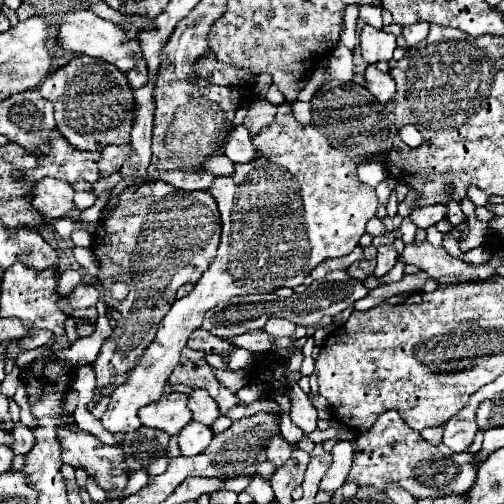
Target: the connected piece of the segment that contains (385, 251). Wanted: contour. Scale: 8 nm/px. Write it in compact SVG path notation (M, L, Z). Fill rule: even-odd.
M381 245L381 247L377 247L377 267L375 267L375 275L377 277L383 277L383 275L387 275L391 269L393 269L393 265L397 263L397 251L395 251L395 247L393 245Z

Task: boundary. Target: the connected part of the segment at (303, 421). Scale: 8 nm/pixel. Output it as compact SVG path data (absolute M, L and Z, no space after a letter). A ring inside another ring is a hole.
M298 383L291 385L291 421L307 435L317 429L317 409Z

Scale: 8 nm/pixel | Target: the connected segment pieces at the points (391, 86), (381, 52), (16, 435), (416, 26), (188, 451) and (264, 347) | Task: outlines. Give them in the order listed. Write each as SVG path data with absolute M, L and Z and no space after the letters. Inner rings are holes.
M369 65L365 69L365 87L371 91L371 95L381 101L381 103L387 103L393 93L395 93L395 81L389 73L381 73L375 65Z
M365 25L361 31L361 55L367 63L377 61L391 61L395 51L395 37L375 29L371 25Z
M15 423L11 435L13 435L13 443L9 443L9 449L15 455L29 453L29 449L33 447L33 433L31 433L31 429L25 427L23 423Z
M417 21L409 27L403 27L403 37L407 41L407 47L413 47L415 43L423 41L427 37L427 33L429 33L429 23L427 21Z
M191 421L179 433L179 449L181 455L197 455L207 449L209 441L213 439L213 431L207 425Z
M263 329L243 333L243 335L233 337L233 339L227 339L227 341L229 341L231 345L241 347L241 349L247 349L247 351L251 351L251 353L265 353L265 351L271 351L271 347L273 347L269 333L265 333Z

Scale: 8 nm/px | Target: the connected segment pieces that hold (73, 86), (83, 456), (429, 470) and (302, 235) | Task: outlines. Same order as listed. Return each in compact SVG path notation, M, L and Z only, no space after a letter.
M73 57L69 65L51 73L39 93L55 105L57 129L81 151L101 151L107 145L127 145L133 121L133 89L127 77L107 61Z
M65 427L59 429L59 441L63 445L63 463L79 469L87 469L87 475L95 479L95 483L111 497L121 499L125 495L125 485L129 481L129 467L125 465L125 457L123 457L123 449L121 447L111 447L101 443L97 437L93 437L91 433L85 431L69 431Z
M397 411L383 413L369 433L361 433L353 441L353 447L353 467L347 479L355 481L359 487L367 485L385 491L389 483L397 483L415 499L425 499L449 493L467 493L477 477L477 465L471 453L443 457L437 447L427 443L415 429L411 429Z
M289 103L279 105L275 121L269 127L263 127L257 135L253 135L251 141L257 149L255 159L243 165L235 165L235 171L229 177L215 177L215 181L209 187L209 193L217 201L223 223L217 257L203 273L195 289L187 297L177 299L173 303L169 313L163 317L155 339L147 345L143 357L127 373L125 383L119 385L111 395L111 403L101 417L103 427L111 433L129 433L141 427L137 411L143 405L157 401L157 397L165 393L165 383L179 363L181 349L185 347L189 335L201 327L203 317L209 309L237 295L273 293L279 287L303 285L305 277L321 261L325 261L327 257L343 257L349 251L353 251L365 233L367 221L377 213L379 201L375 189L357 179L355 161L345 153L337 151L335 147L331 147L329 139L313 123L301 125L289 111Z

